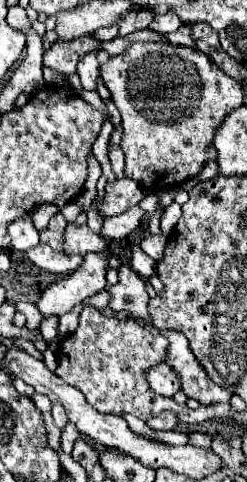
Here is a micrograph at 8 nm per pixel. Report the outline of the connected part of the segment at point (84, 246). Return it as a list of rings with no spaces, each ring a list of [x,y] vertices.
[[[68,224],[68,228],[64,230],[64,250],[62,250],[64,254],[86,256],[88,252],[104,252],[104,250],[106,250],[106,242],[96,232],[92,232],[86,224],[84,226]]]

